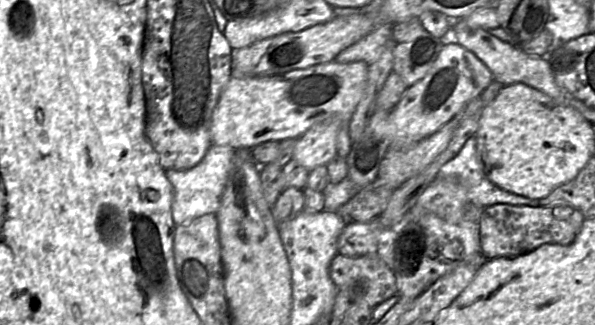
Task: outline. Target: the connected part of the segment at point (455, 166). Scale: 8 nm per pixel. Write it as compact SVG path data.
M476 136L470 137L458 154L442 166L438 176L456 178L467 189L469 199L484 209L497 204L540 207L536 199L503 190L487 178L478 160Z

